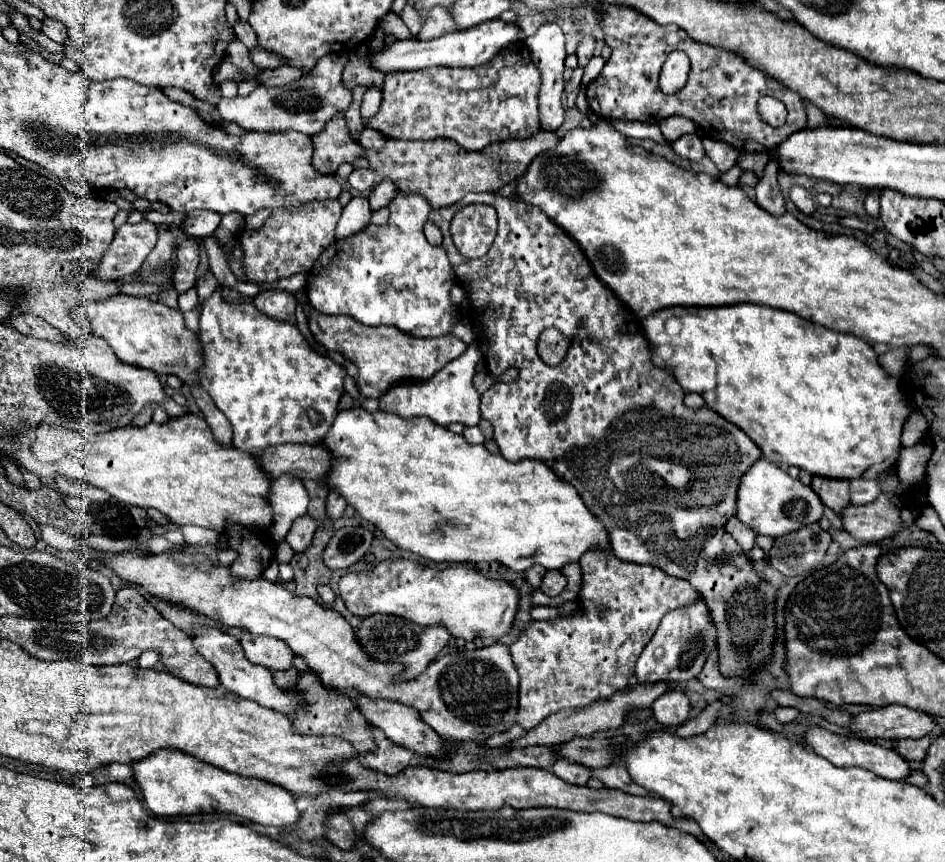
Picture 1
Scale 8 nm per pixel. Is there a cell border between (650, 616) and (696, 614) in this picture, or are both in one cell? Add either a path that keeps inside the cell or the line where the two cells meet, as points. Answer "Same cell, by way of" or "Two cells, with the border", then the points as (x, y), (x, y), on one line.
Two cells, with the border (635, 675), (637, 659), (648, 645), (648, 642), (654, 637), (662, 618), (672, 610), (692, 605), (699, 595)

